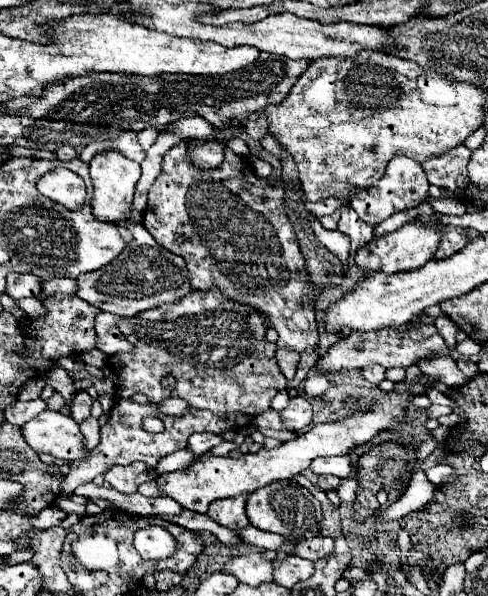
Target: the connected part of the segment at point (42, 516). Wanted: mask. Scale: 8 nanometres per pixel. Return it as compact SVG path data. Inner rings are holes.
M51 505L43 511L39 511L35 517L31 517L31 525L33 525L33 529L49 529L49 527L59 525L65 517L67 517L67 513L63 513L61 509Z

